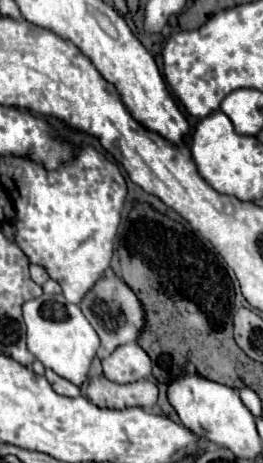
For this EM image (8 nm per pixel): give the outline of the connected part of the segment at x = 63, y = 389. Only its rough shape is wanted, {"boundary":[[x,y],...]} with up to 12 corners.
{"boundary":[[46,369],[46,379],[58,395],[78,397],[78,387]]}

